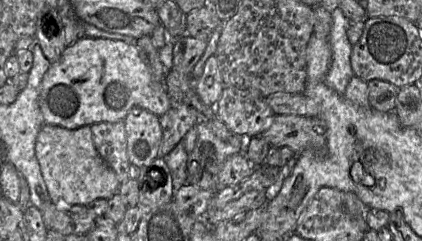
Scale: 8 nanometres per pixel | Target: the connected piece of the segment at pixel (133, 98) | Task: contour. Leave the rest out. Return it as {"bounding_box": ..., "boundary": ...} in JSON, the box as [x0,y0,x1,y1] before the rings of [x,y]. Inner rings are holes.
{"bounding_box":[39,37,171,129],"boundary":[[[85,37],[66,47],[60,59],[51,63],[42,79],[39,106],[44,124],[77,129],[100,122],[123,121],[133,109],[145,109],[160,117],[169,110],[171,102],[164,82],[154,79],[149,68],[140,59],[136,45]]]}

